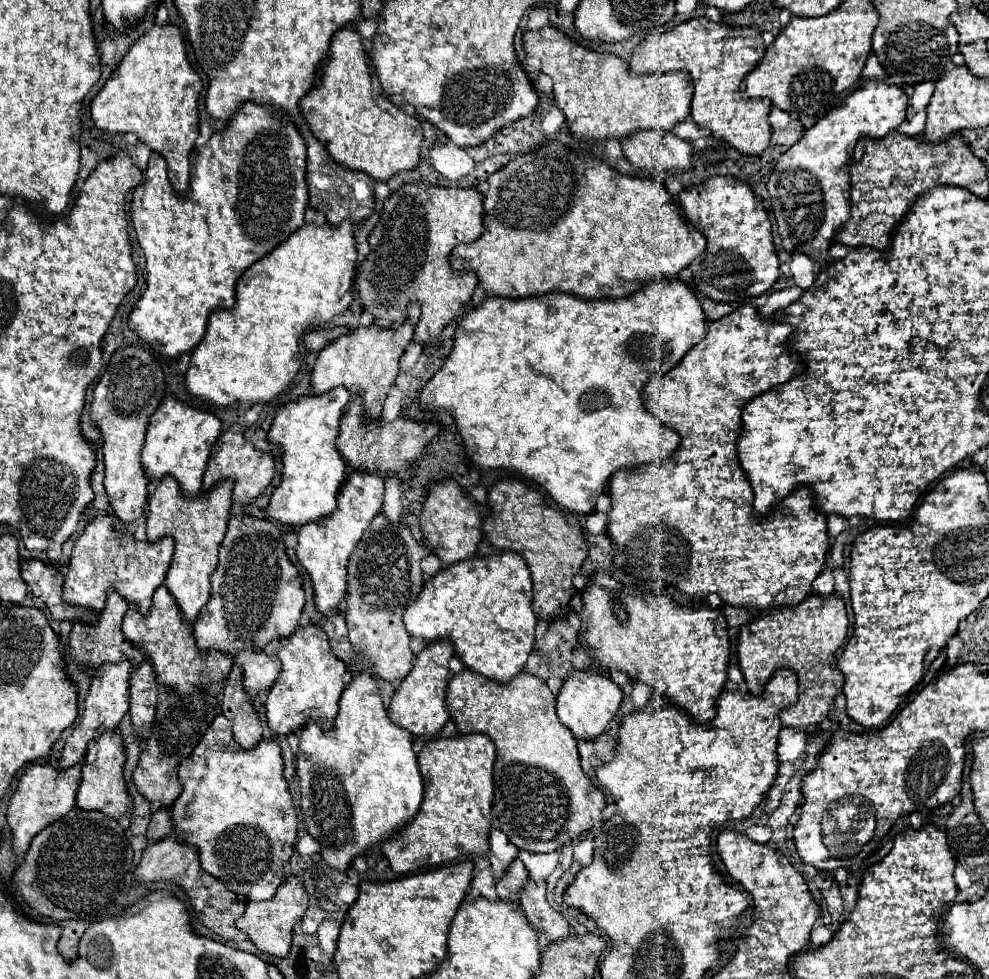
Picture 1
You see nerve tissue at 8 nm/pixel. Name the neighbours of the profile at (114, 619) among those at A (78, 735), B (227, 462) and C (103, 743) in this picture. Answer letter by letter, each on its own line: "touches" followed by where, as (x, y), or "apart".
A: touches (113, 663)
B: apart
C: apart

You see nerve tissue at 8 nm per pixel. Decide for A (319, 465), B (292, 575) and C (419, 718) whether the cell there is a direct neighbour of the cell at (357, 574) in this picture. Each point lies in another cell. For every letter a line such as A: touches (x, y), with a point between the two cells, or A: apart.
A: apart
B: apart
C: touches (409, 671)

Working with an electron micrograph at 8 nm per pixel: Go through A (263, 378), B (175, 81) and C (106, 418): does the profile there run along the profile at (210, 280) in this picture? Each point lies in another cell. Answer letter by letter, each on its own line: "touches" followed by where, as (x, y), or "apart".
A: touches (237, 280)
B: touches (167, 172)
C: touches (150, 349)

